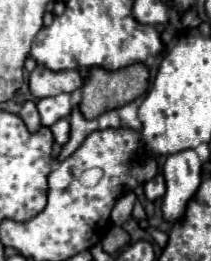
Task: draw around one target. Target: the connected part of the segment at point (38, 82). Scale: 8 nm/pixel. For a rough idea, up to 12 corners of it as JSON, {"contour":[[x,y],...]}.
{"contour":[[78,71],[30,73],[30,93],[36,99],[72,93],[82,87]]}

